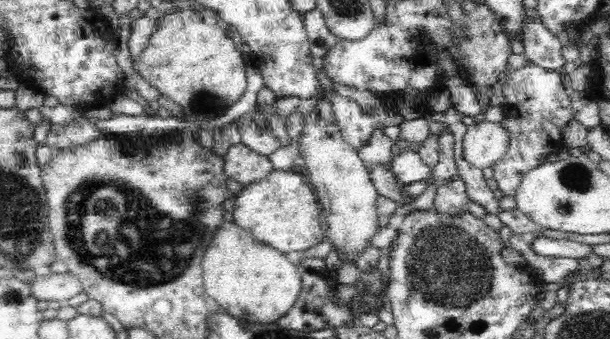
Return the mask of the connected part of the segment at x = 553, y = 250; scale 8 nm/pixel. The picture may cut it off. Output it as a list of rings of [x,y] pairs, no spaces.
[[[541,236],[531,242],[532,250],[540,256],[553,258],[589,258],[593,255],[593,249],[589,244],[573,242],[573,240],[555,240]]]

